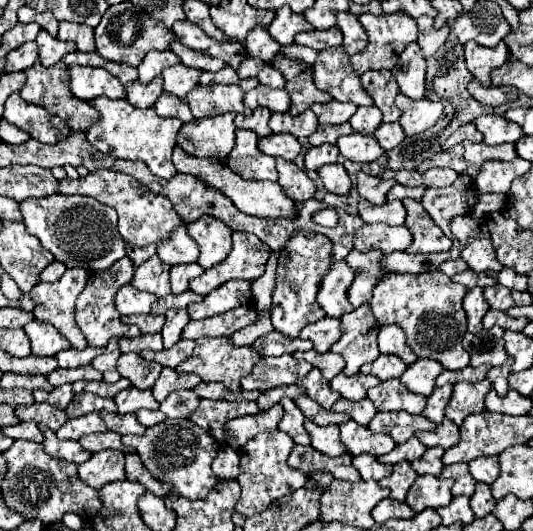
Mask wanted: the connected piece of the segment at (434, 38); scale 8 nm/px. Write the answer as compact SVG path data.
M420 17L420 19L416 19L416 21L418 21L418 27L420 27L418 45L422 47L424 57L430 57L430 55L434 55L434 53L444 45L444 41L448 39L448 25L444 25L442 29L434 29L430 17Z

